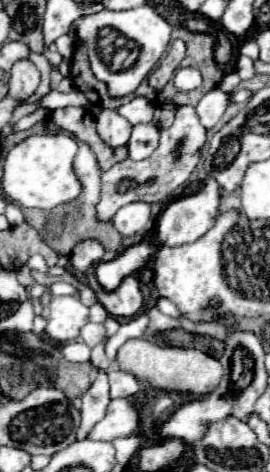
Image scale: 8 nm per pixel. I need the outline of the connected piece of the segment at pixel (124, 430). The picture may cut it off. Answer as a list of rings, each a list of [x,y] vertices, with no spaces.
[[[112,399],[106,417],[94,425],[88,439],[112,441],[136,431],[140,423],[140,411],[132,399]]]

